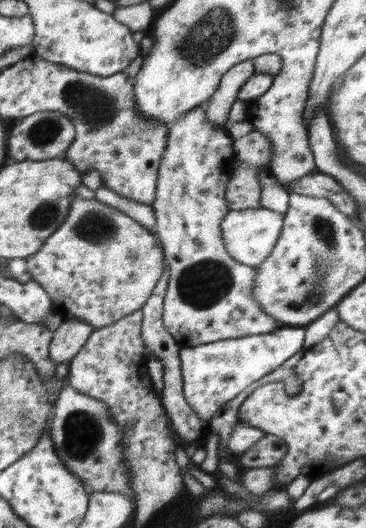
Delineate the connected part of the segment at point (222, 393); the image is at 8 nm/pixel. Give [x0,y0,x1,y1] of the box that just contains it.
[179,326,309,420]

